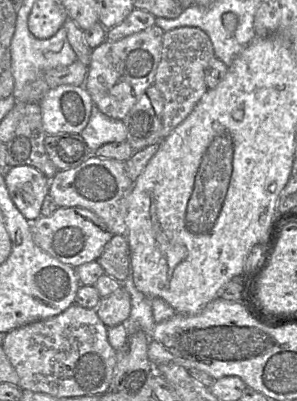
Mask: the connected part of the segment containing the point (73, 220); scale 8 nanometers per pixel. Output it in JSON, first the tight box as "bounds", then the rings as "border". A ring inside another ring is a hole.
{"bounds":[31,207,114,268],"border":[[[58,207],[49,217],[40,216],[31,222],[31,233],[39,248],[74,268],[96,261],[114,236],[95,213],[76,207]]]}

